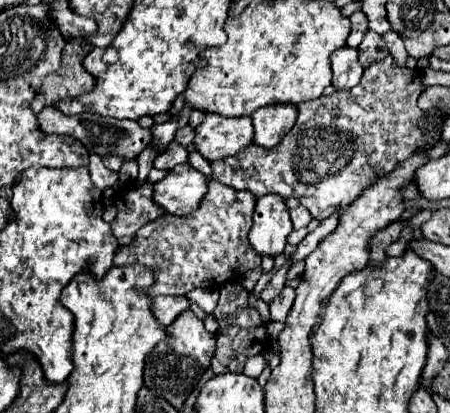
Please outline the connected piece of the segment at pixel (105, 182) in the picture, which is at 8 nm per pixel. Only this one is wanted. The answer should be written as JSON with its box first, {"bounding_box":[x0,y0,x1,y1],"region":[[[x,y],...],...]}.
{"bounding_box":[89,153,117,191],"region":[[[89,153],[89,173],[91,173],[91,181],[103,191],[103,189],[107,189],[107,187],[113,187],[115,183],[117,183],[117,173],[115,171],[109,171],[105,165],[103,165],[103,161],[101,161],[101,157],[99,155],[95,155],[95,153]]]}

